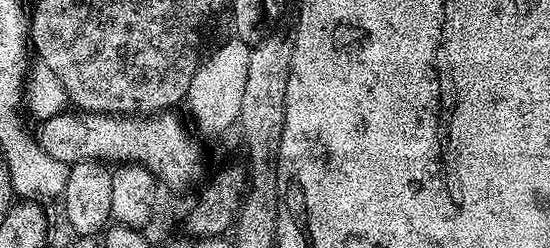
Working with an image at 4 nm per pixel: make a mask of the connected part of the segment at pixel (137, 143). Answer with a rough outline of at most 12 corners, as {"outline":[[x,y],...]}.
{"outline":[[65,111],[34,136],[50,159],[145,165],[160,118]]}

